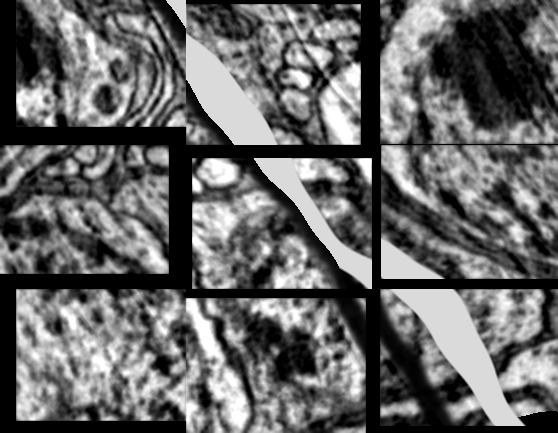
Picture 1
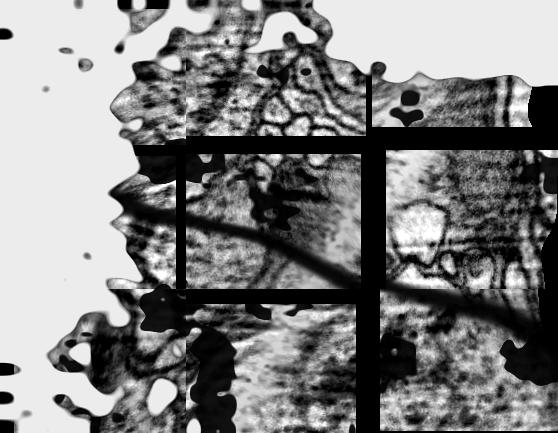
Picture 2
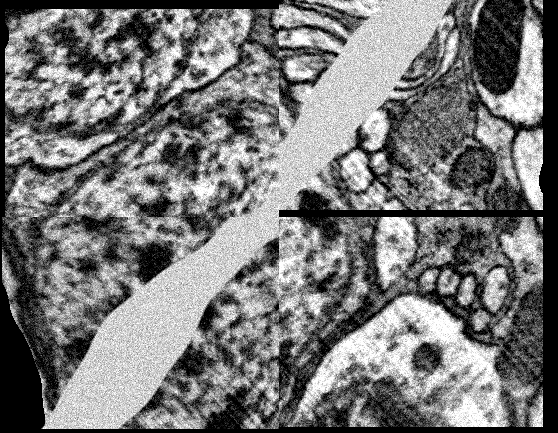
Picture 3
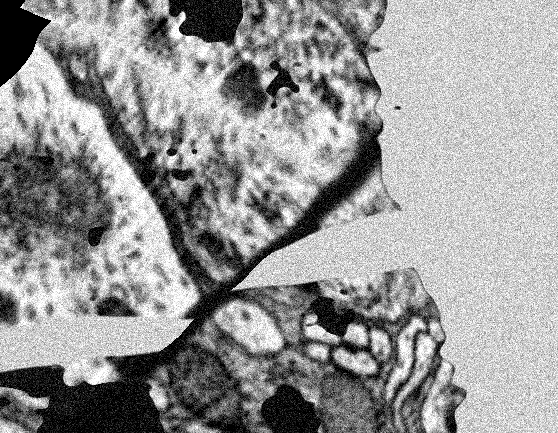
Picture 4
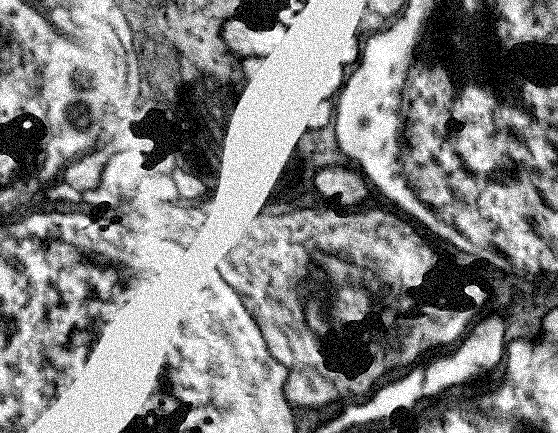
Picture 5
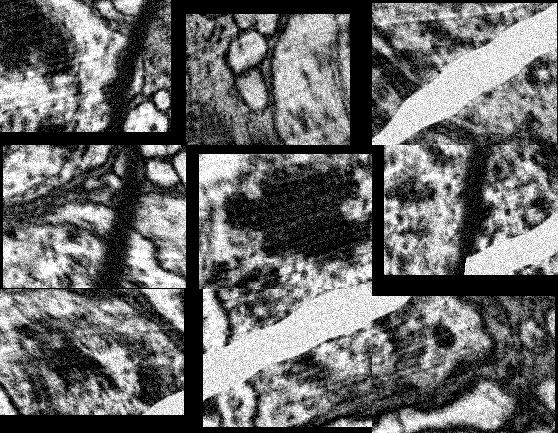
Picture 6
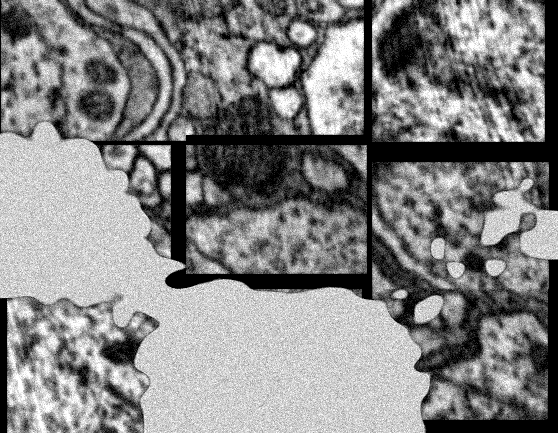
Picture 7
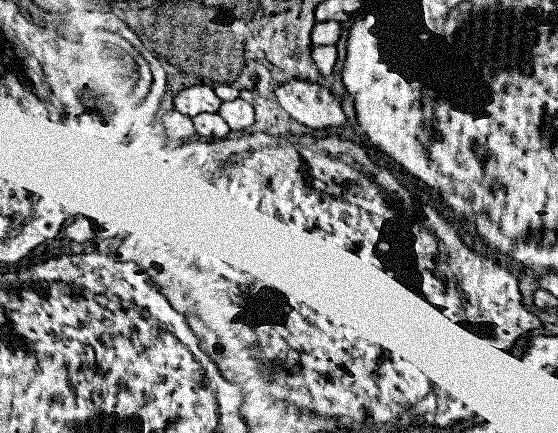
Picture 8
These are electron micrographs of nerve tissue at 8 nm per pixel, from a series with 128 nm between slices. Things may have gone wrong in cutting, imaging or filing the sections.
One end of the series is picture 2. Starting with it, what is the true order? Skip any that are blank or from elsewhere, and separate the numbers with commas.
2, 7, 5, 6, 1, 8, 3, 4

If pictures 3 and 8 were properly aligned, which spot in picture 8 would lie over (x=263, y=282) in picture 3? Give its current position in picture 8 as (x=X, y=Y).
(x=323, y=222)

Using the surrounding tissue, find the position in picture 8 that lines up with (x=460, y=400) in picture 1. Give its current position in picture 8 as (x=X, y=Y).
(x=461, y=421)

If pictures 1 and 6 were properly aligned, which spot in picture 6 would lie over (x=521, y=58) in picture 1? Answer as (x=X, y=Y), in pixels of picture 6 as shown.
(x=340, y=224)

